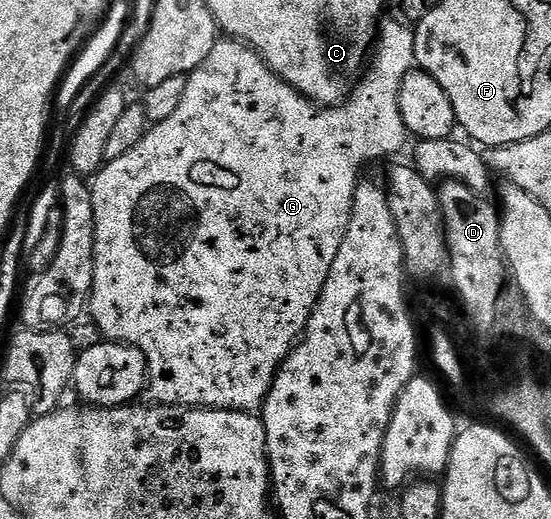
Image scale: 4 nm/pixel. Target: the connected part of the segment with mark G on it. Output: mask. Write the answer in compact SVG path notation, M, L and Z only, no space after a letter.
M218 39L211 55L199 63L199 67L187 76L187 91L179 108L167 119L156 122L148 135L141 140L139 147L127 151L119 159L108 162L109 177L113 181L141 181L145 189L157 185L157 169L161 181L169 185L169 209L145 209L141 201L117 201L113 209L104 209L101 203L94 204L95 211L95 271L93 272L93 291L87 302L88 312L93 312L93 321L101 328L102 338L134 345L146 356L148 365L147 397L159 405L187 405L199 409L237 409L241 413L257 411L264 406L265 397L277 369L285 361L286 355L301 340L307 323L319 303L319 295L331 275L331 263L343 247L343 235L351 219L353 196L357 182L362 176L361 168L368 161L381 163L383 146L396 148L397 131L406 130L403 115L400 114L400 89L404 76L414 68L415 58L411 50L403 45L387 45L389 61L381 67L381 57L374 52L371 64L364 70L352 97L343 105L318 107L313 101L296 93L279 75L275 75L265 60L243 41Z

